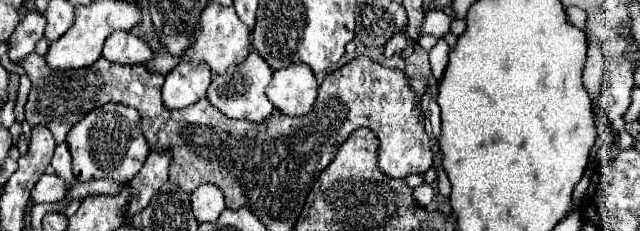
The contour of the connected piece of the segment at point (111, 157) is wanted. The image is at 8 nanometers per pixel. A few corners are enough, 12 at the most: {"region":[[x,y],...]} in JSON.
{"region":[[106,103],[66,137],[78,181],[130,181],[150,147],[134,107]]}

